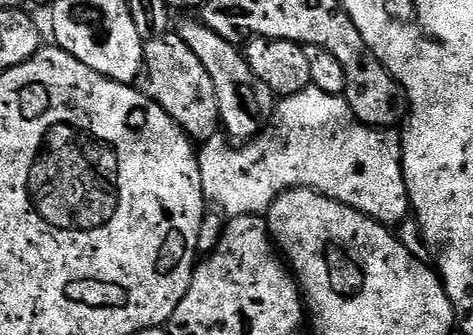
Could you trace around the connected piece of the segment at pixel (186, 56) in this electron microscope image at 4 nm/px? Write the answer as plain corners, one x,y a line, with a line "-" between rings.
175,31
146,42
143,47
142,76
147,77
145,92
185,130
195,143
206,143
220,132
217,94
209,72

